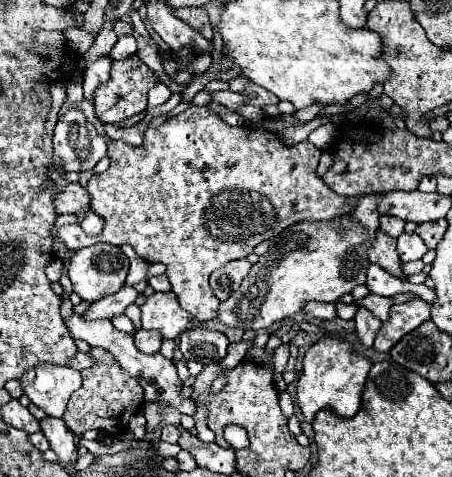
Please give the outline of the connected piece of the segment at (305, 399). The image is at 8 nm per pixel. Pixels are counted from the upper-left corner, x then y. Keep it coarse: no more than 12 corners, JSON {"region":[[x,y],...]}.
{"region":[[322,337],[304,355],[304,419],[354,417],[372,363]]}

